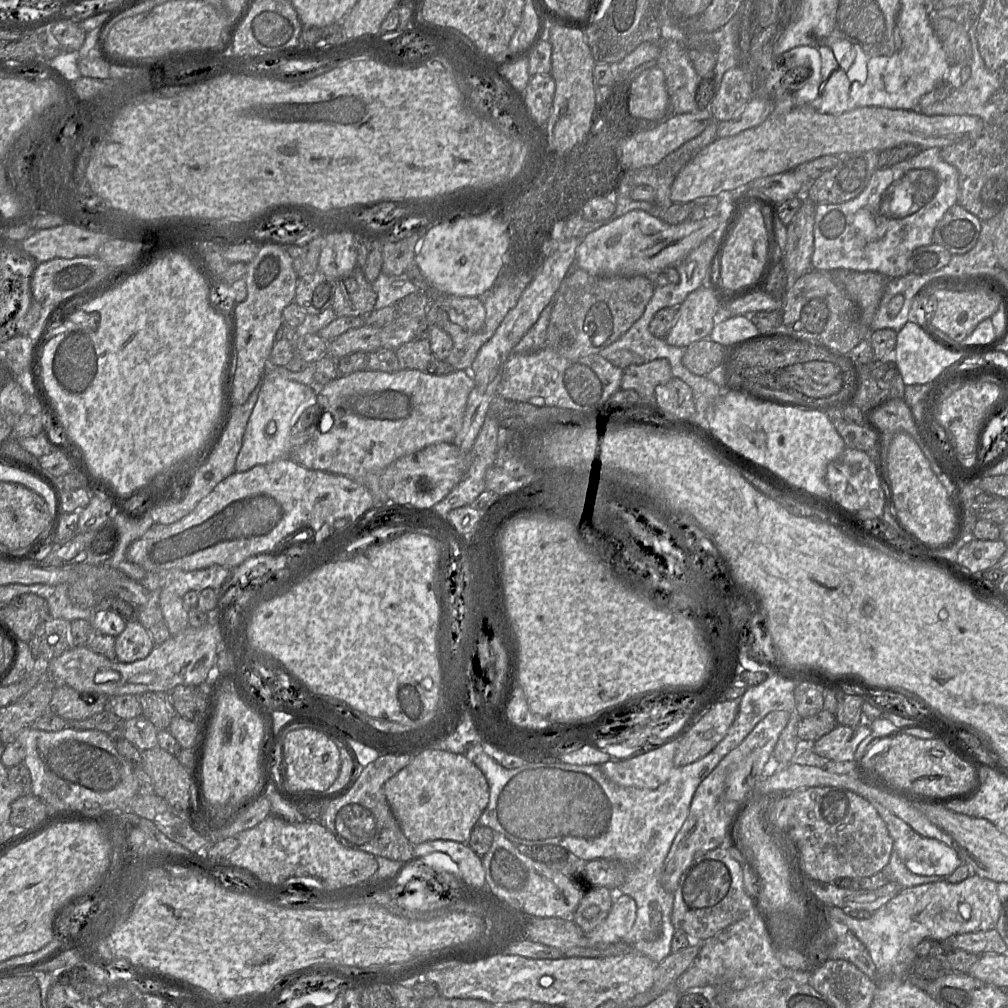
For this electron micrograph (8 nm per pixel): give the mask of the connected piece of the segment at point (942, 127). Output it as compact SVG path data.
M797 105L779 116L769 116L763 123L735 136L716 139L705 147L676 175L670 190L672 203L691 202L702 197L717 197L723 192L736 192L740 187L763 177L793 170L798 165L826 155L853 152L881 152L901 144L914 144L920 149L954 144L963 138L978 137L985 127L978 116L924 115L918 110L889 109L883 107L859 107L838 115L822 114L807 105Z

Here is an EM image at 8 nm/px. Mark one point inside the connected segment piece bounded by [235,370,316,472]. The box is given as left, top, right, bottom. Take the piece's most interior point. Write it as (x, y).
(267, 437)

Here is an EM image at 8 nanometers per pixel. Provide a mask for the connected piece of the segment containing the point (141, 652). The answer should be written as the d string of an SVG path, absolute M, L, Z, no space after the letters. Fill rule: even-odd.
M126 619L124 631L116 637L115 651L117 661L132 663L146 658L154 648L154 642L137 619Z

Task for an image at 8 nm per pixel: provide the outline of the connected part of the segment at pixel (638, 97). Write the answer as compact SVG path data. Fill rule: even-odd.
M656 65L642 71L628 90L627 110L634 120L661 122L670 115L663 71Z

